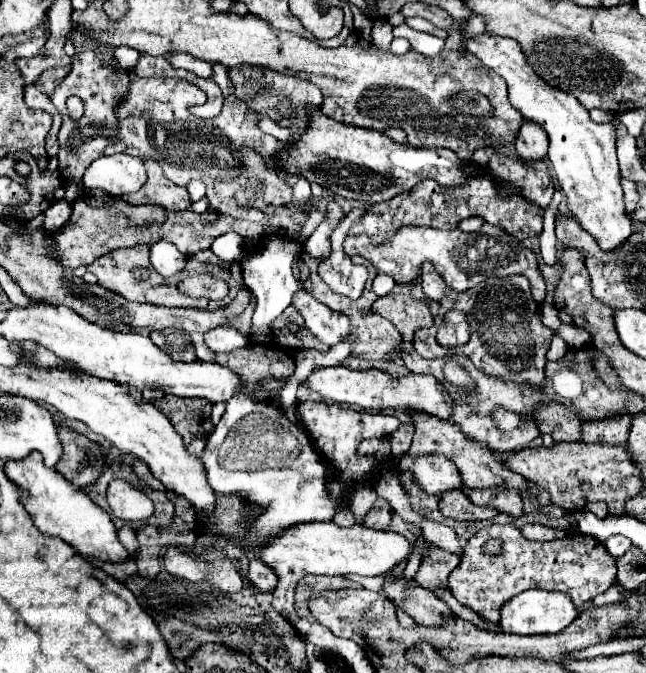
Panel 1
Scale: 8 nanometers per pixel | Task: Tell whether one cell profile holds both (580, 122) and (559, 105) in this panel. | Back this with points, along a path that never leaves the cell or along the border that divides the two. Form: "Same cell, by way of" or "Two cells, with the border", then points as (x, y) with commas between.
Same cell, by way of (563, 125)

